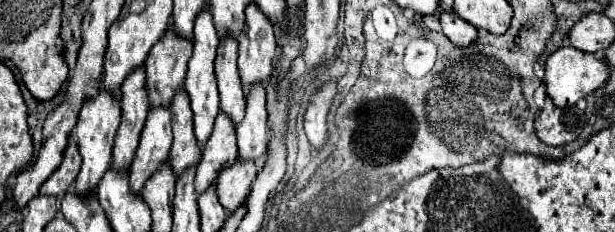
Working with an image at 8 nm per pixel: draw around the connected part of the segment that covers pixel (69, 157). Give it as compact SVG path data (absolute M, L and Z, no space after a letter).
M70 137L70 145L64 153L64 161L60 165L60 169L56 169L50 179L42 185L40 193L42 195L54 195L54 197L64 197L72 183L76 181L76 175L80 171L80 153L78 153L78 145L76 145L76 139Z

